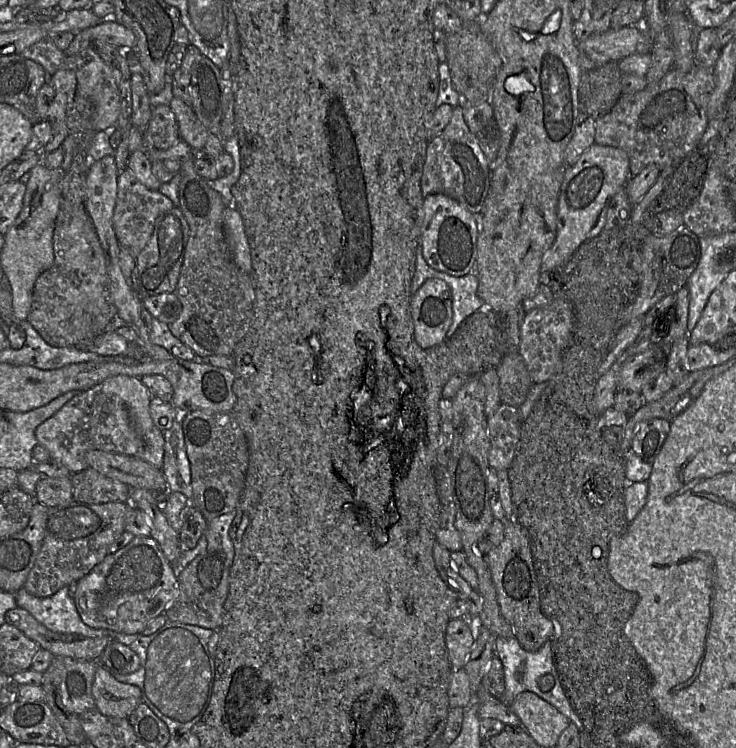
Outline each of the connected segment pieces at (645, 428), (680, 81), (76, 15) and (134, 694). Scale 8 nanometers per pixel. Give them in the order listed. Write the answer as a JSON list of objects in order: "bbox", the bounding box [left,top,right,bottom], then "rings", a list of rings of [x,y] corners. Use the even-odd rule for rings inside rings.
[{"bbox":[632,418,670,465],"rings":[[[660,418],[643,422],[634,434],[632,451],[652,465],[669,433],[670,423]]]},{"bbox":[595,66,715,177],"rings":[[[696,66],[689,72],[682,72],[677,68],[671,69],[656,84],[647,85],[647,87],[637,93],[622,94],[615,106],[603,117],[595,120],[595,143],[602,146],[612,146],[625,151],[630,161],[630,177],[636,176],[649,165],[656,165],[660,170],[673,169],[687,158],[699,145],[703,133],[708,125],[707,107],[710,96],[715,87],[714,70],[712,68],[702,68]]]},{"bbox":[39,8,101,35],"rings":[[[90,8],[59,12],[52,20],[39,23],[47,33],[58,35],[62,32],[76,34],[80,31],[96,26],[101,20],[93,14]]]},{"bbox":[92,663,142,718],"rings":[[[98,663],[92,684],[96,708],[104,715],[128,718],[142,702],[138,686],[118,681],[106,667]]]}]

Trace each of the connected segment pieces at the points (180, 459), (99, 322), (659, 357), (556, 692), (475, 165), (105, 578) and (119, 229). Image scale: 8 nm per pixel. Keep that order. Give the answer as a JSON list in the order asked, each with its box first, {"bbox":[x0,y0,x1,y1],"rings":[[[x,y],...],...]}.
[{"bbox":[162,416,192,499],"rings":[[[181,416],[174,419],[172,426],[163,431],[164,454],[162,472],[165,476],[169,492],[180,492],[188,499],[192,498],[190,464],[186,455],[183,430],[181,426]]]},{"bbox":[26,199,117,347],"rings":[[[62,199],[53,231],[53,253],[53,264],[35,281],[31,308],[26,320],[43,340],[53,347],[87,345],[94,336],[109,330],[110,322],[116,316],[117,309],[110,294],[103,249],[86,211],[85,203]]]},{"bbox":[617,343,666,393],"rings":[[[651,343],[643,351],[626,358],[617,381],[617,391],[641,393],[645,384],[666,371],[666,354]]]},{"bbox":[494,636,583,731],"rings":[[[515,636],[495,637],[494,653],[503,665],[505,681],[505,691],[498,699],[509,705],[521,692],[533,692],[553,705],[574,723],[579,731],[583,731],[582,721],[574,711],[555,668],[551,641],[548,640],[538,651],[530,652],[521,646]]]},{"bbox":[421,106,490,215],"rings":[[[456,106],[447,126],[427,145],[421,177],[422,195],[425,198],[432,194],[444,194],[456,200],[471,213],[479,215],[487,196],[489,180],[490,164],[477,137],[469,130],[464,120],[463,107]]]},{"bbox":[73,536,177,634],"rings":[[[150,536],[132,540],[104,559],[73,586],[73,601],[81,620],[97,629],[142,634],[154,618],[164,613],[177,594],[177,573]]]},{"bbox":[112,167,174,258],"rings":[[[128,167],[121,170],[117,179],[117,196],[112,215],[112,226],[118,244],[127,248],[135,258],[149,241],[157,217],[174,207],[173,202],[159,191],[141,184]]]}]

